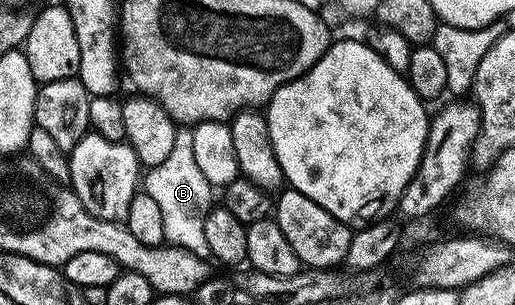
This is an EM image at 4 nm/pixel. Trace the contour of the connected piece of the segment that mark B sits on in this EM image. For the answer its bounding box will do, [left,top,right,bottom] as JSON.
[142,129,214,259]

